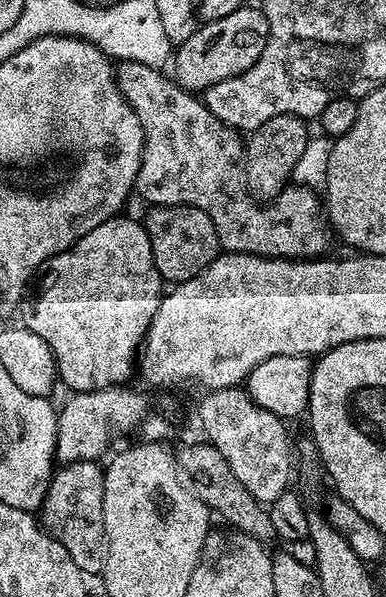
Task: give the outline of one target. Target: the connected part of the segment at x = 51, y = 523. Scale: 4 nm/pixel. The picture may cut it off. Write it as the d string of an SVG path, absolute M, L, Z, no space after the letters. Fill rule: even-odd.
M83 459L66 463L55 468L53 477L48 483L48 491L44 494L44 506L39 508L38 519L45 531L61 543L74 557L74 565L89 576L99 576L104 569L104 518L102 517L102 493L104 492L104 467L97 460Z

